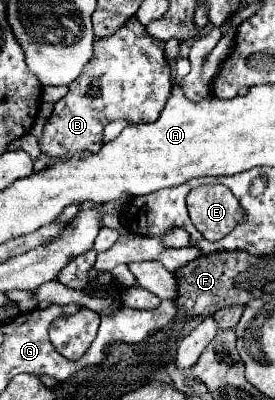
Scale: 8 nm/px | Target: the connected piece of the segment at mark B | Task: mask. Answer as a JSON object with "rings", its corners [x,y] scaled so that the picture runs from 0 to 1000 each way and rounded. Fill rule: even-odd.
{"rings":[[[480,43],[407,93],[349,98],[342,143],[247,223],[196,263],[196,283],[145,348],[145,373],[175,393],[255,398],[356,383],[371,368],[371,328],[415,298],[465,298],[487,313],[567,303],[625,223],[596,103],[545,93],[531,68]]]}

